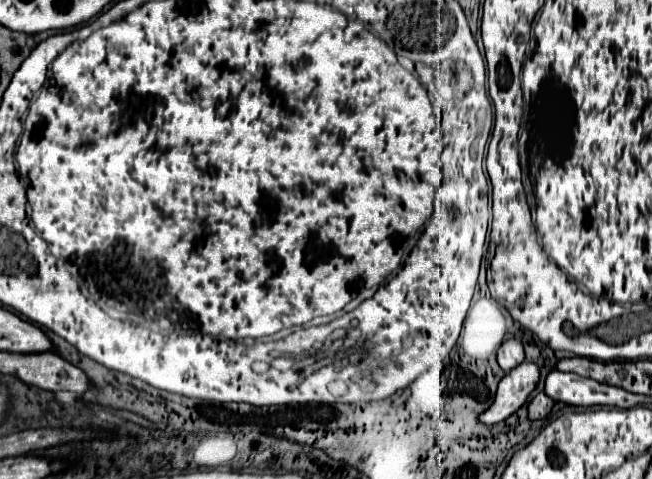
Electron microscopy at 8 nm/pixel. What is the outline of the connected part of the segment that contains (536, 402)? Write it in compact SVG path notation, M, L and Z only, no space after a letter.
M539 393L531 403L529 403L529 417L531 419L545 419L551 411L551 407L555 405L555 401L551 397L547 397L545 393Z

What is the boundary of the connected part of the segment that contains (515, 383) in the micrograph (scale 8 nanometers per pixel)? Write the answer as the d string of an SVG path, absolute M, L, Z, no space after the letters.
M521 363L513 371L509 371L497 389L495 403L481 415L481 423L495 425L509 415L513 415L519 407L527 403L527 397L533 393L541 377L541 371L535 363Z

